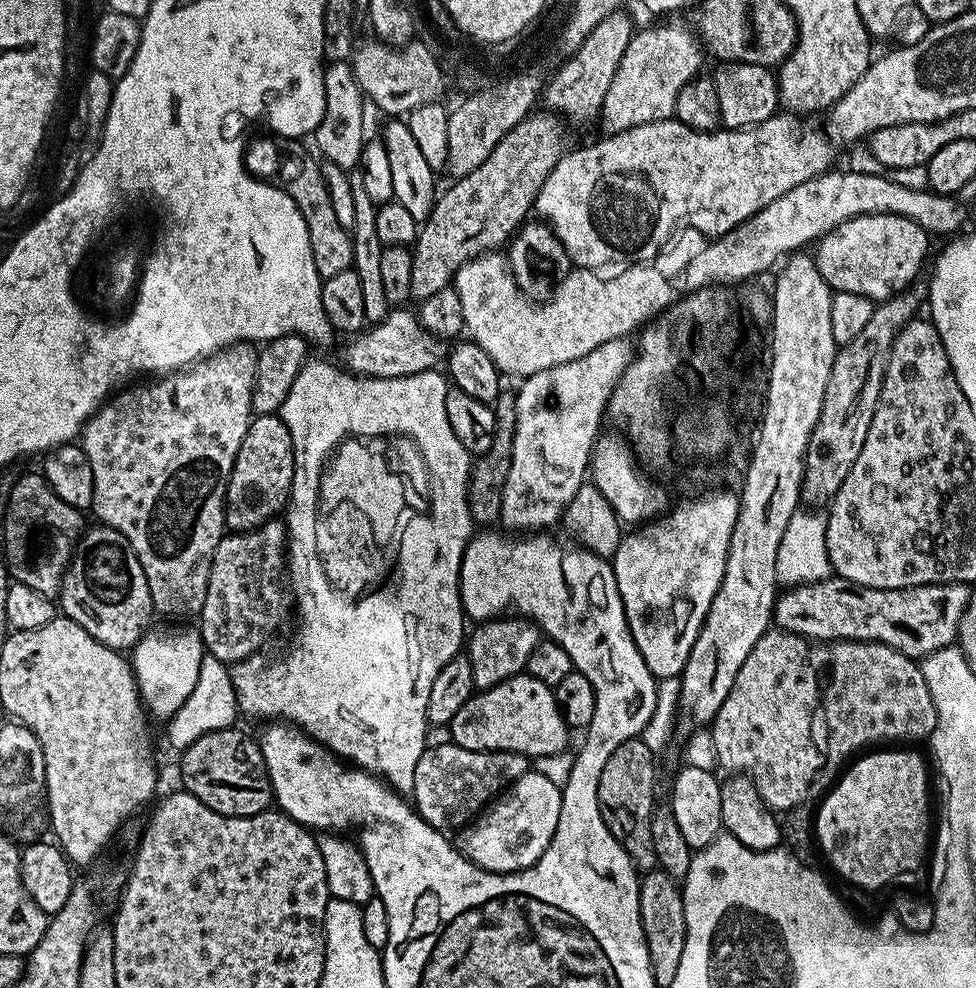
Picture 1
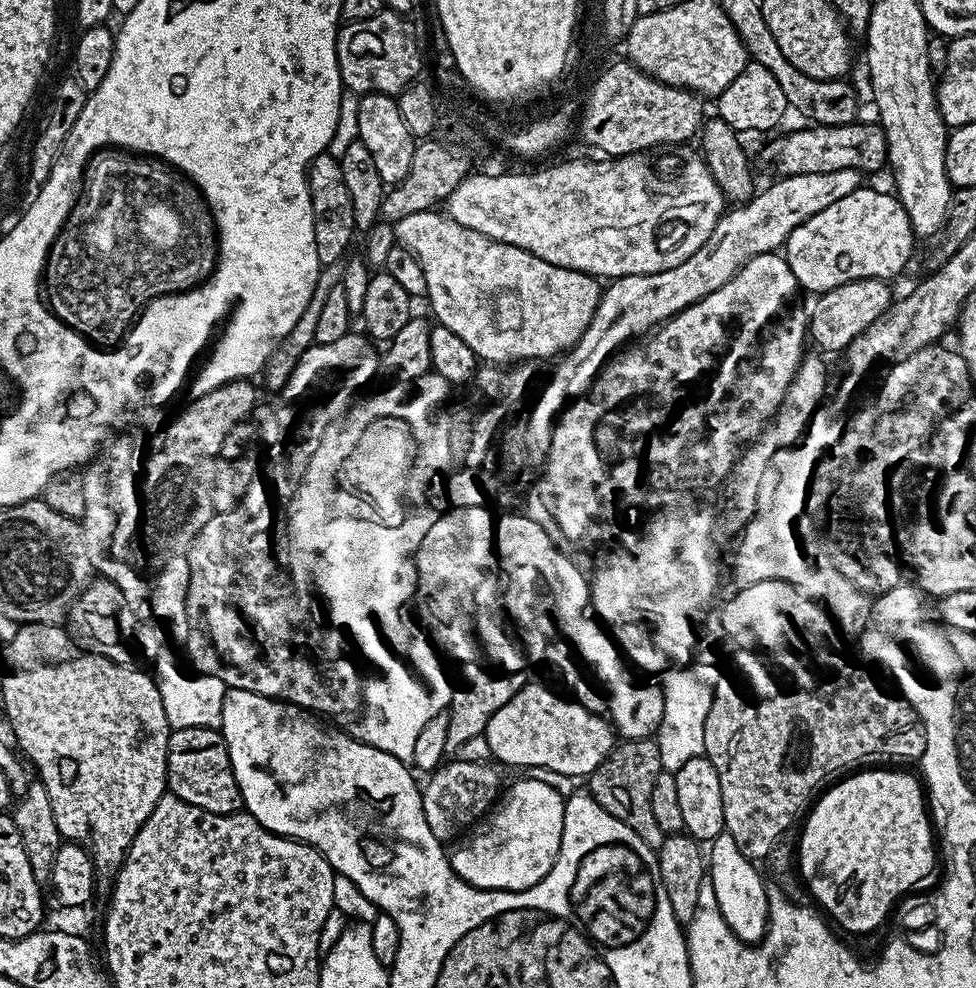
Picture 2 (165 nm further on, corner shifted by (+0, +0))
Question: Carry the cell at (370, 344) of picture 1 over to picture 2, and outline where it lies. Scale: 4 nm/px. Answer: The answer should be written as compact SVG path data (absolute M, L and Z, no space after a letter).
M349 330L335 342L310 345L282 391L283 398L300 400L303 396L328 396L331 392L356 392L366 387L382 368L382 356L379 351L376 353L375 347L377 345L360 330Z

